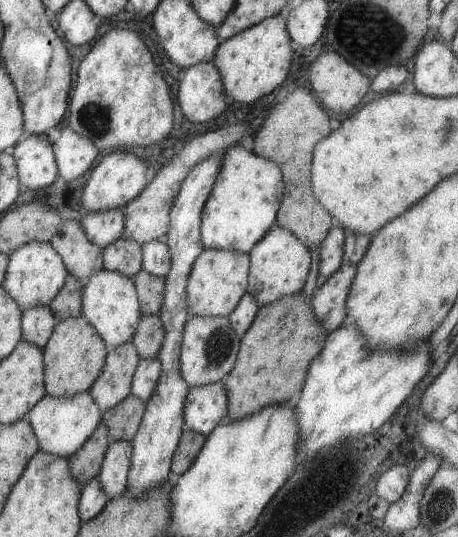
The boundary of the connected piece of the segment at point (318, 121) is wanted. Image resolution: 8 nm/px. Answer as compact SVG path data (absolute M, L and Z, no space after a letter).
M297 87L293 92L288 93L283 102L278 103L273 110L263 120L263 126L257 130L254 139L254 151L262 157L271 159L276 162L282 170L285 188L284 197L278 210L277 224L290 230L301 242L304 242L308 247L319 246L320 242L327 236L327 233L332 229L331 222L332 214L315 198L312 187L312 160L313 149L316 142L331 134L331 124L329 116L325 112L325 108L320 103L316 94L307 89L307 87Z

